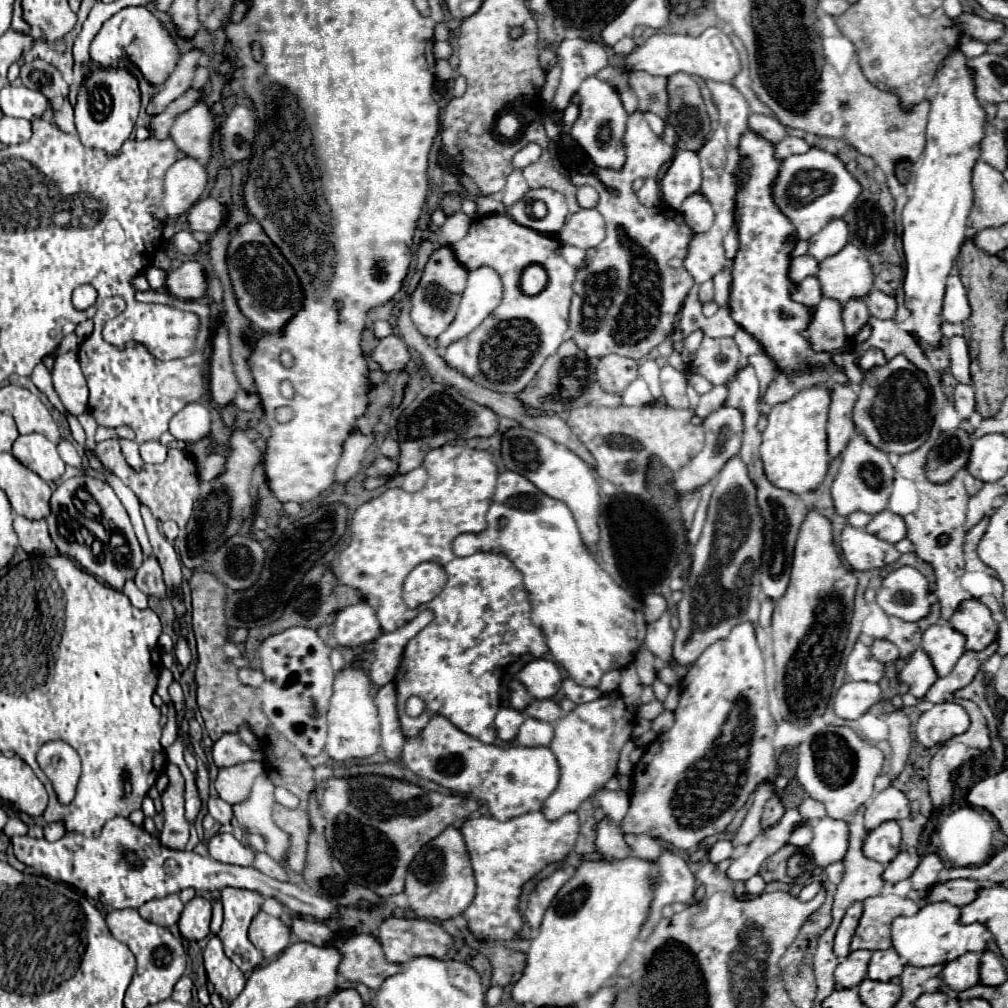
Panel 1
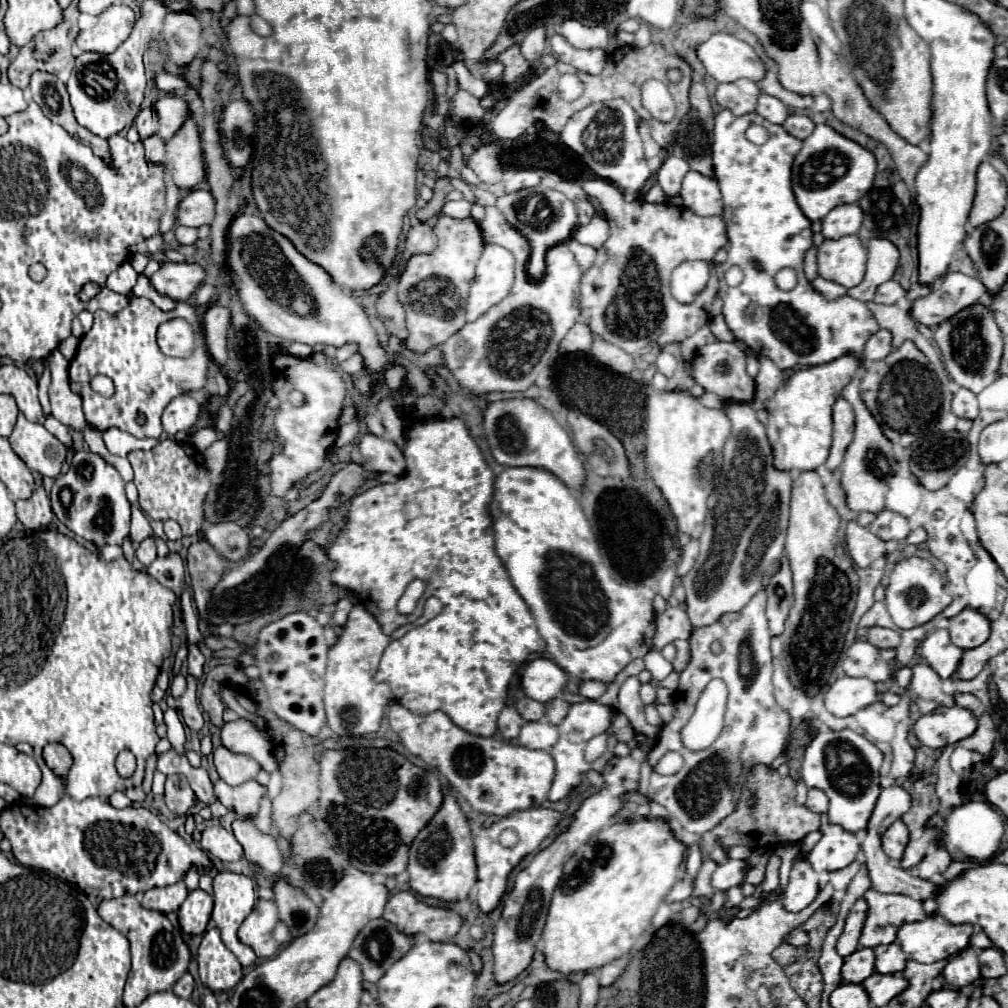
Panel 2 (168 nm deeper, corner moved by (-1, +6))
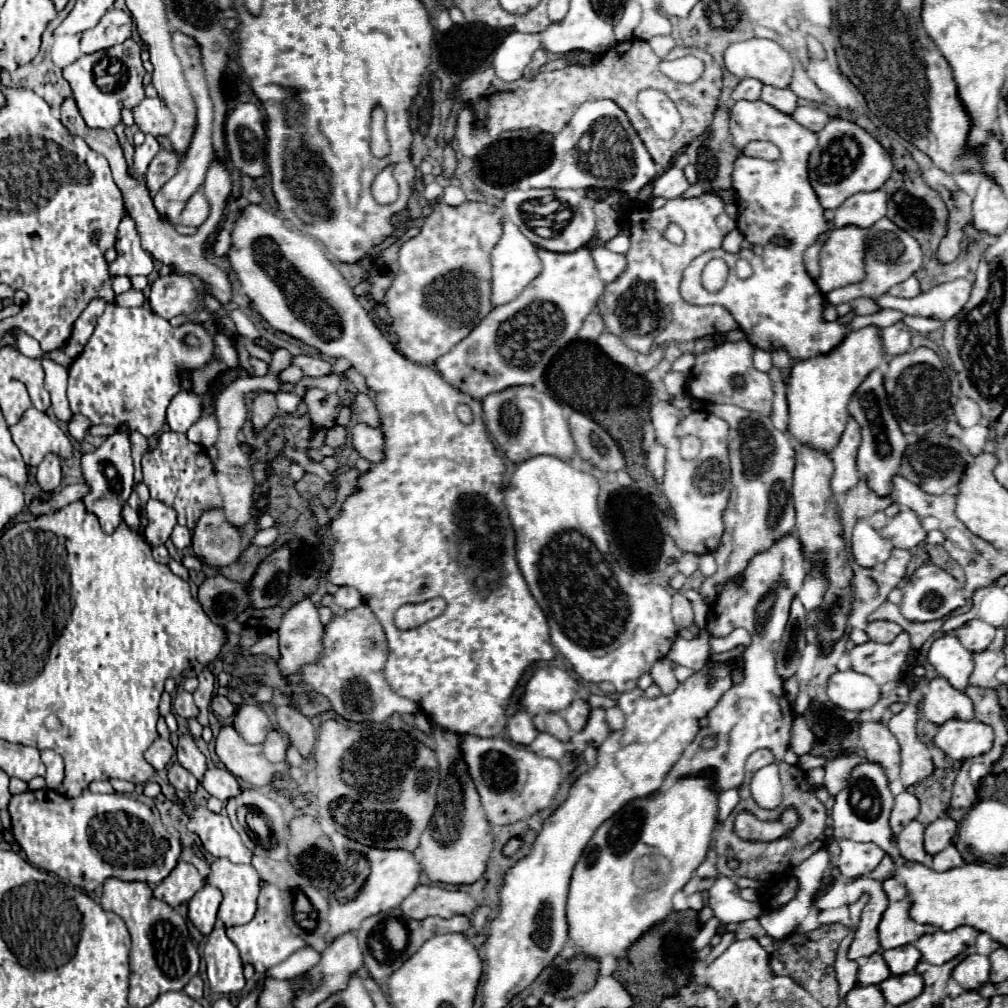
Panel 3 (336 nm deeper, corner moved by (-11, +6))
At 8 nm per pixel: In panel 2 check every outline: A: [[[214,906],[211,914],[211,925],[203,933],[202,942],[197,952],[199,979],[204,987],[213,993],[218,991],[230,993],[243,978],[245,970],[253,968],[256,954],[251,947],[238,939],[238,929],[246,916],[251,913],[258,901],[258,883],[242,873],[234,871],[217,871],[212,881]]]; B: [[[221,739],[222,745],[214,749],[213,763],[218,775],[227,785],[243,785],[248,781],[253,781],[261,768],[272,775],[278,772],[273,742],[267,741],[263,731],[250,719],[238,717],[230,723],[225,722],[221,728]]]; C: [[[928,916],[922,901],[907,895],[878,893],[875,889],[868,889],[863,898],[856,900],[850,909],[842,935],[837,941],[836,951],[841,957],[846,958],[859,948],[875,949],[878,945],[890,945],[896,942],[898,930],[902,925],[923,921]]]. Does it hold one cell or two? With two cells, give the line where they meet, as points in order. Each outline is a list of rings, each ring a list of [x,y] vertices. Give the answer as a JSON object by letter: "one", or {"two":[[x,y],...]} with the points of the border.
{"A":{"two":[[211,924],[218,930],[223,944],[237,958],[237,961],[244,970]]},"B":{"two":[[222,745],[233,752],[249,754],[261,767]]},"C":{"two":[[864,898],[866,916],[858,940],[859,947]]}}

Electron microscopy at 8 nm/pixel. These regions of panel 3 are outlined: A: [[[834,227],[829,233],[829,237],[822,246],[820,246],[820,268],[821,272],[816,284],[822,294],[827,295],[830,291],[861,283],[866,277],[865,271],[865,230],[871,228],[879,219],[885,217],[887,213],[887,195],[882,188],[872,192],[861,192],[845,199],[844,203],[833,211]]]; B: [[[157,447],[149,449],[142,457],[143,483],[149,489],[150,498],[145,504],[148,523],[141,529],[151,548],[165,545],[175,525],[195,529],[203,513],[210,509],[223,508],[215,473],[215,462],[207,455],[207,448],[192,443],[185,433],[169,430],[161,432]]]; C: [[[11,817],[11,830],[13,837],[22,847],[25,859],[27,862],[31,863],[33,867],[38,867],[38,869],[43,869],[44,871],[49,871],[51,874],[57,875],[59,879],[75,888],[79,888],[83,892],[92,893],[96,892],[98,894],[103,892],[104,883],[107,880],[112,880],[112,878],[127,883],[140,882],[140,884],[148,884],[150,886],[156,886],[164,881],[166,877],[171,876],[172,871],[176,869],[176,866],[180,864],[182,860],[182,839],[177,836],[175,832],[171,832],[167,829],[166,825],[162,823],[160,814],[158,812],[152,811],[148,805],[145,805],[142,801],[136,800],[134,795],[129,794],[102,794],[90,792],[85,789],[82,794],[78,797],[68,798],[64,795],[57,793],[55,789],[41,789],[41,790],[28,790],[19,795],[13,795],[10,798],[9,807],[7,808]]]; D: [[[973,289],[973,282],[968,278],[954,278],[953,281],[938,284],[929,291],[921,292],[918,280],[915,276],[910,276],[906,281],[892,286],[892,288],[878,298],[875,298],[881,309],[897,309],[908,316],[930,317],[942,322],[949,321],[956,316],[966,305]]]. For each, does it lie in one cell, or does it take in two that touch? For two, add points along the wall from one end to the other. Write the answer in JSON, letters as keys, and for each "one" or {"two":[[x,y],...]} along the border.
{"A":{"two":[[835,228],[851,224],[865,229]]},"B":{"two":[[150,498],[156,498],[166,504],[176,514],[177,523]]},"C":"one","D":{"two":[[921,292],[916,296],[910,297],[894,296],[887,293]]}}

